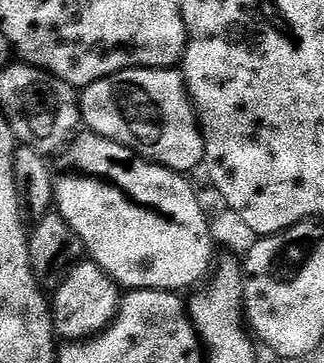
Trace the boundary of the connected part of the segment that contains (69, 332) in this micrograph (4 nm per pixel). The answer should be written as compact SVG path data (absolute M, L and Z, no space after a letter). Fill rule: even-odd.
M91 262L77 264L55 289L50 300L52 326L57 337L61 341L71 342L99 336L116 317L121 299L122 292L116 281L110 279L100 267Z

